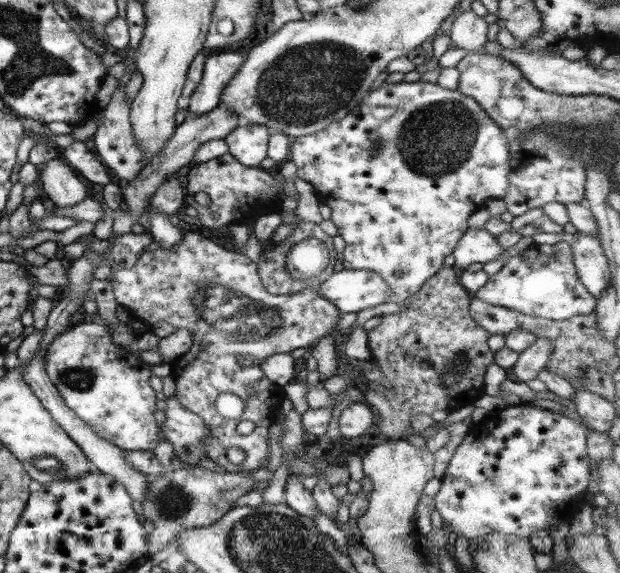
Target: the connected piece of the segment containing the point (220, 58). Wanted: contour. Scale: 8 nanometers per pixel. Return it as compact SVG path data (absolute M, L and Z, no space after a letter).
M230 50L209 53L204 60L201 81L195 91L189 96L188 108L193 114L209 112L215 105L219 105L219 98L225 86L238 66L245 60L245 56Z

